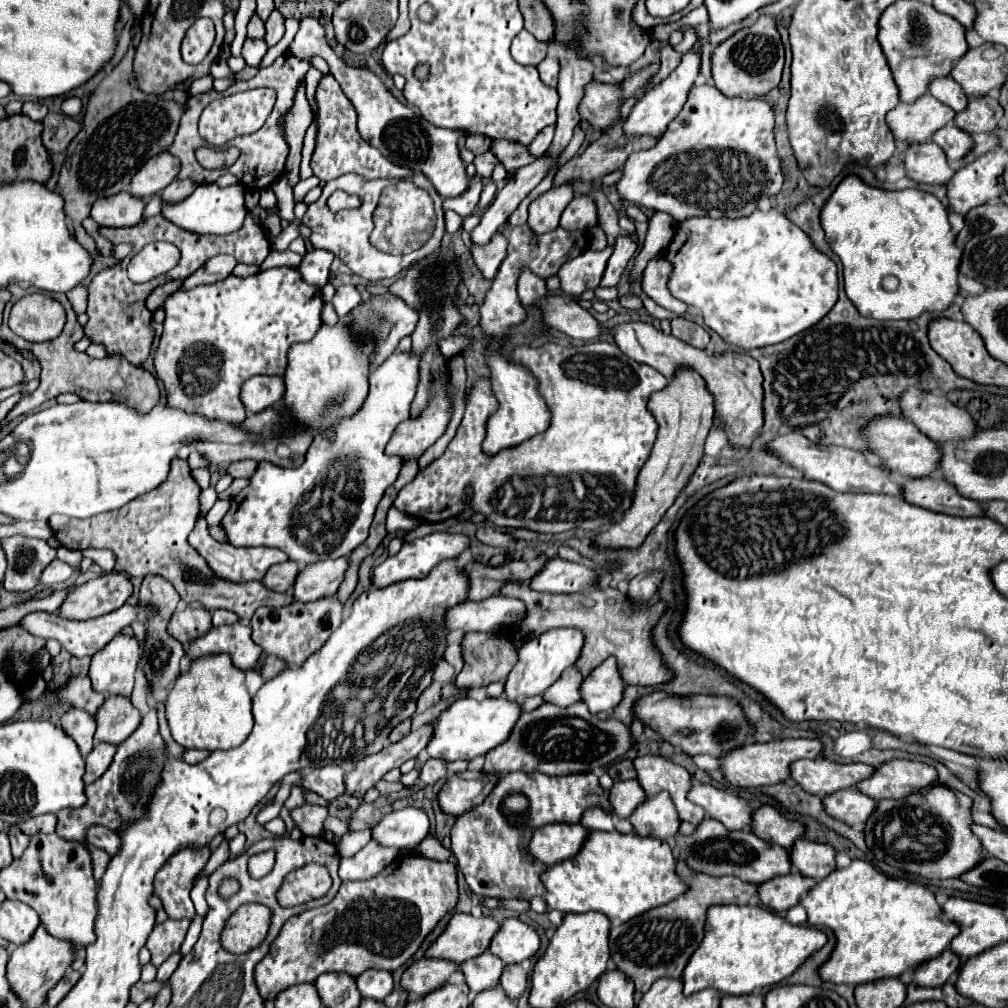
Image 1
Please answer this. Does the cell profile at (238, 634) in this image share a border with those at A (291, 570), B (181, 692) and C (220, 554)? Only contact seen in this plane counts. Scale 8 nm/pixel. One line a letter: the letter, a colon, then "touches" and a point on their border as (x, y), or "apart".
A: apart
B: touches (228, 655)
C: apart

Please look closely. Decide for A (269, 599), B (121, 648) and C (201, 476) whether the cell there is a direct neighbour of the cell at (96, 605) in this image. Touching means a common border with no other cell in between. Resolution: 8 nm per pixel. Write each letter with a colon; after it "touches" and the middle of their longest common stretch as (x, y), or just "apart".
A: touches (120, 572)
B: apart
C: apart

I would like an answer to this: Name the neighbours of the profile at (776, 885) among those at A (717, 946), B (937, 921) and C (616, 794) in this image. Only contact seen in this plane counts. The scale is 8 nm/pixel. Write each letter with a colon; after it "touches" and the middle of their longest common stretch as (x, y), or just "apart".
A: touches (770, 909)
B: touches (807, 891)
C: apart

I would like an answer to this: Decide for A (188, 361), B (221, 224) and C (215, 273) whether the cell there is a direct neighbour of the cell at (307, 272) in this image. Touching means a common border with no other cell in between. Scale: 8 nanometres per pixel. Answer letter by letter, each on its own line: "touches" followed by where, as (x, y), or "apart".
A: touches (305, 281)
B: apart
C: apart

